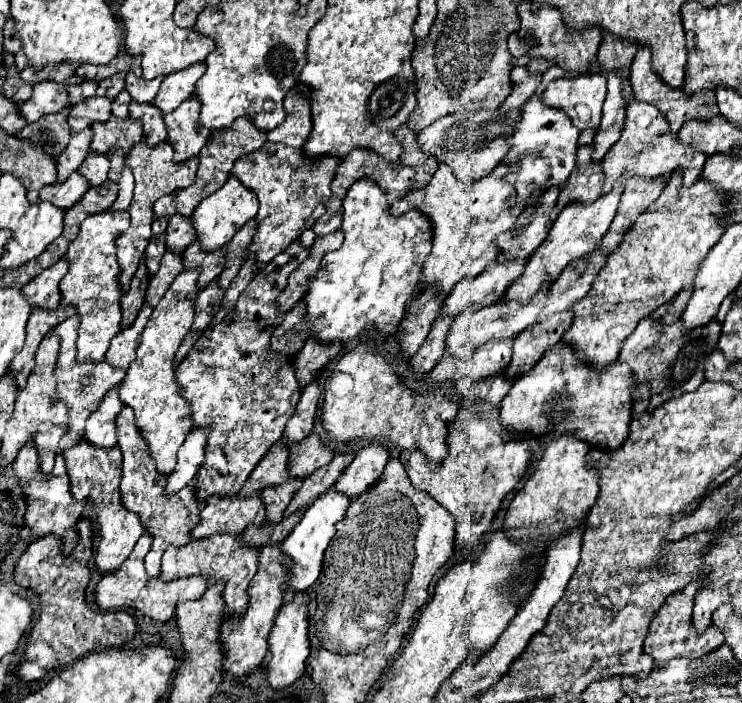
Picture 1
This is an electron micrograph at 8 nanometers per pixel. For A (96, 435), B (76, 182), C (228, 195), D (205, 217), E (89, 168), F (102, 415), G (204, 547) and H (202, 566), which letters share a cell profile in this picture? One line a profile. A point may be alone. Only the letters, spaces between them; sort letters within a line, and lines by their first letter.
A F
B
C D
E
G H

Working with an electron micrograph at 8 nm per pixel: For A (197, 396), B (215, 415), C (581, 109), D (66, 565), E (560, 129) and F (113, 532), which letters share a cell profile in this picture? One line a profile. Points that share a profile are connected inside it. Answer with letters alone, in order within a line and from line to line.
A B
C
D
E
F

